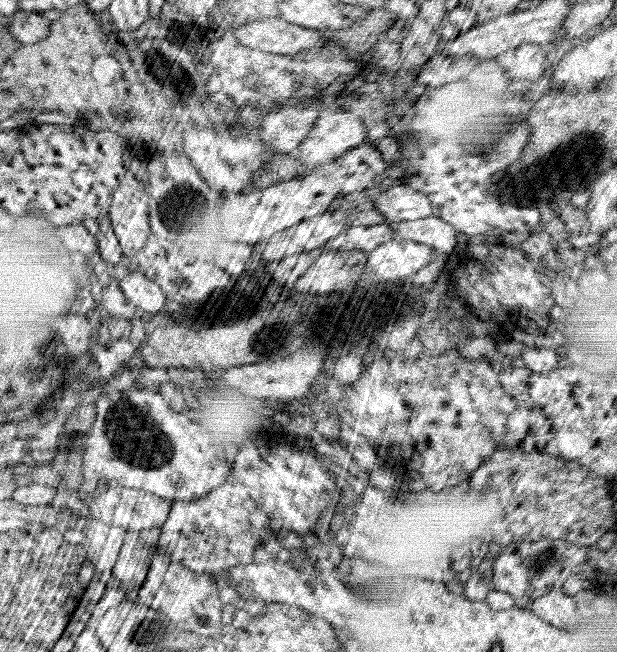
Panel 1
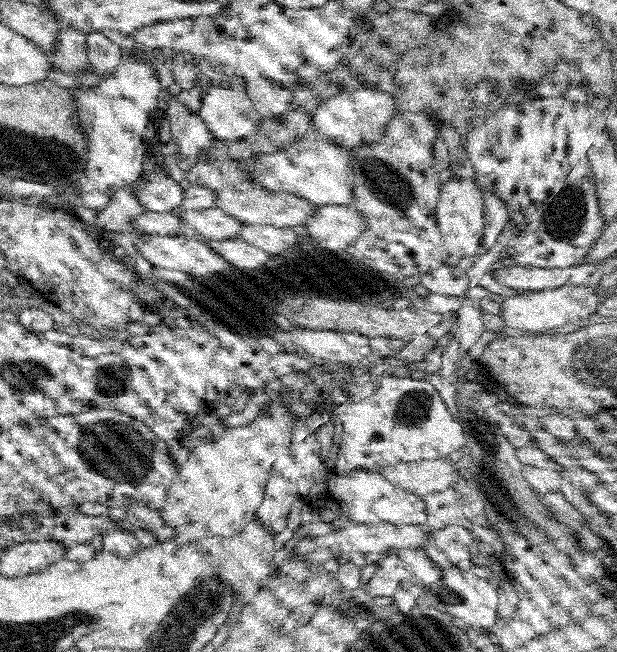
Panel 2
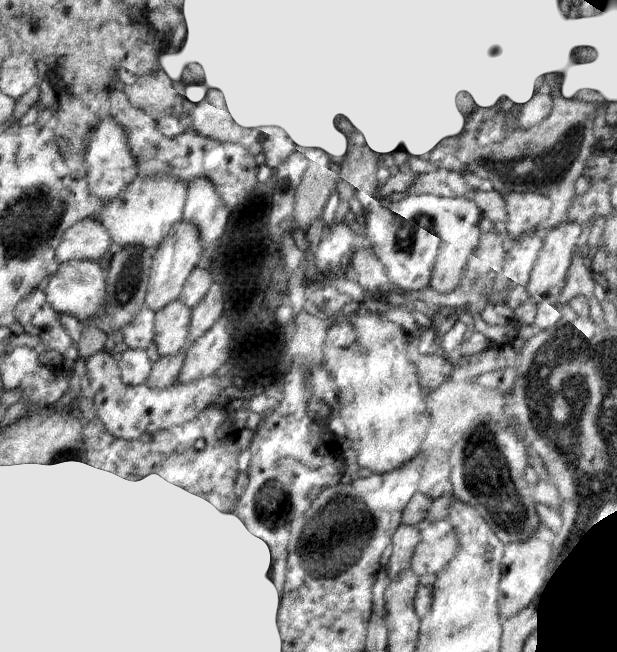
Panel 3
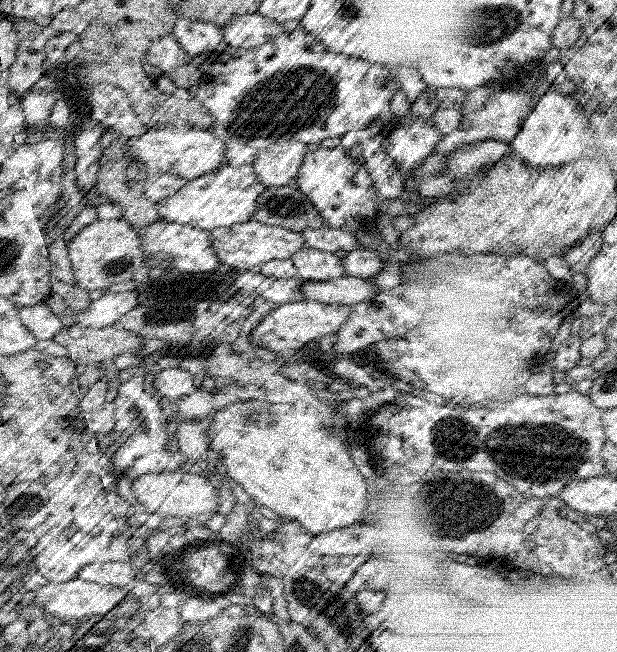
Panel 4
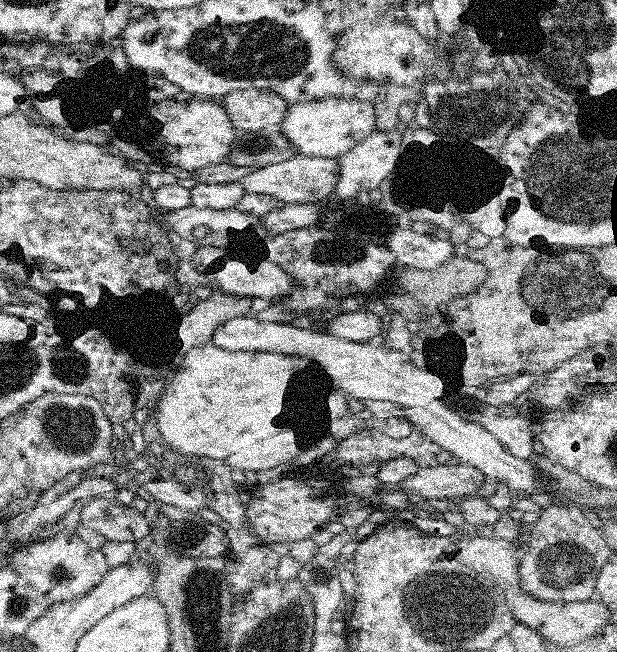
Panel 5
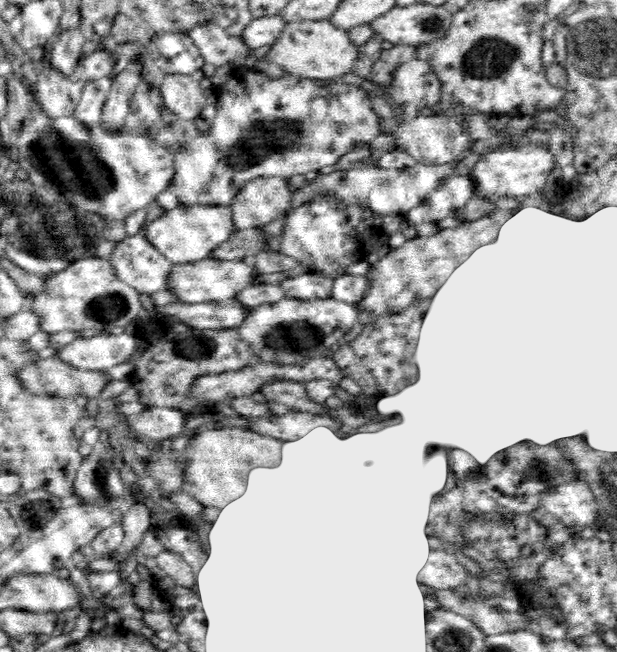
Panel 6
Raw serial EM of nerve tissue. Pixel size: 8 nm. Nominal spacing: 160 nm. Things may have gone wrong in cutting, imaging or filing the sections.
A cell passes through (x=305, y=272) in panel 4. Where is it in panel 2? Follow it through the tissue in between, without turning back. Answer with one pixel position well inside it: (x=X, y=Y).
(x=208, y=222)

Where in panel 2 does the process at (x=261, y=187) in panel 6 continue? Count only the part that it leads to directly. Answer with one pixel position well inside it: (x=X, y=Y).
(x=270, y=97)

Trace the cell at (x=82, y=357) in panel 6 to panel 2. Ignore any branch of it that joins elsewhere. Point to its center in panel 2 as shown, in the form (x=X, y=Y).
(x=445, y=280)

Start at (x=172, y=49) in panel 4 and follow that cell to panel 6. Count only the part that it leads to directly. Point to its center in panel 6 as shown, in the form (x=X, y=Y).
(x=182, y=92)

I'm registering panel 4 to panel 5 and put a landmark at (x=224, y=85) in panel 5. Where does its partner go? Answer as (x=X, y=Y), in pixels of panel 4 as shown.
(x=294, y=142)

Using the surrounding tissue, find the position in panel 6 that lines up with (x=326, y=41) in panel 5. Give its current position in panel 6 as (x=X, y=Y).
(x=204, y=147)

